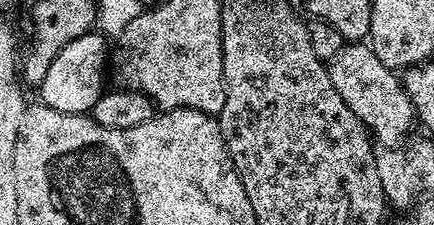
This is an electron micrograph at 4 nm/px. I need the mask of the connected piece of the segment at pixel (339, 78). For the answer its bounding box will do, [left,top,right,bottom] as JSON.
[327,44,417,148]

